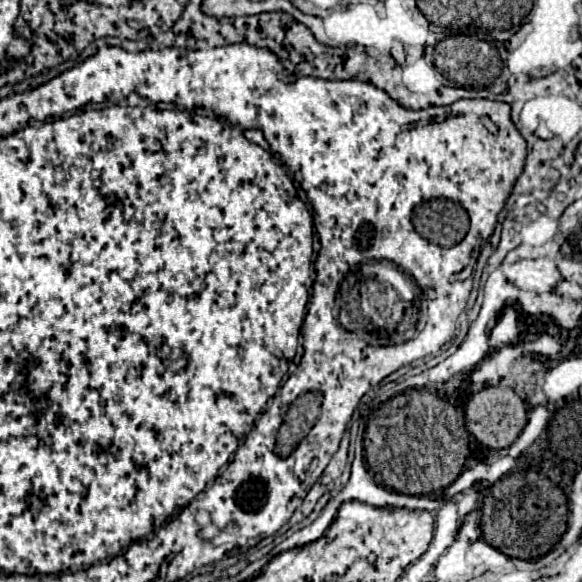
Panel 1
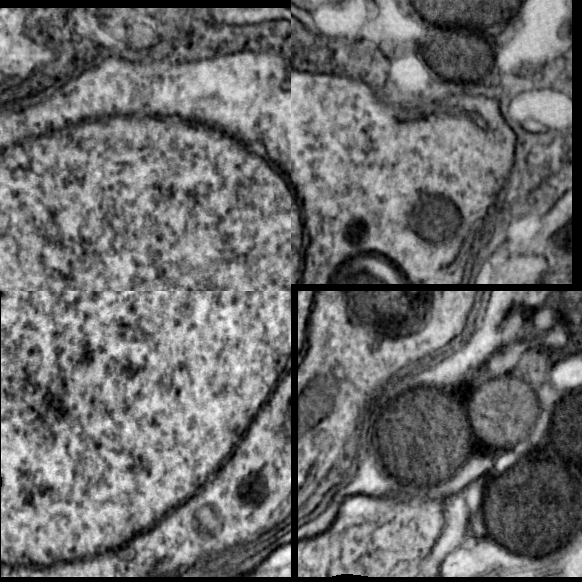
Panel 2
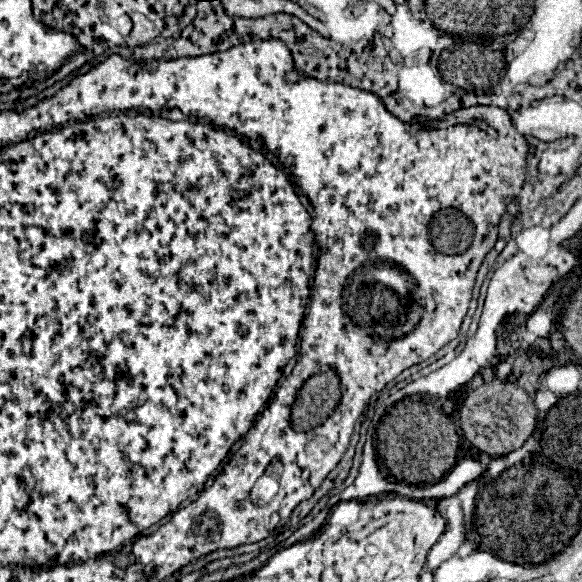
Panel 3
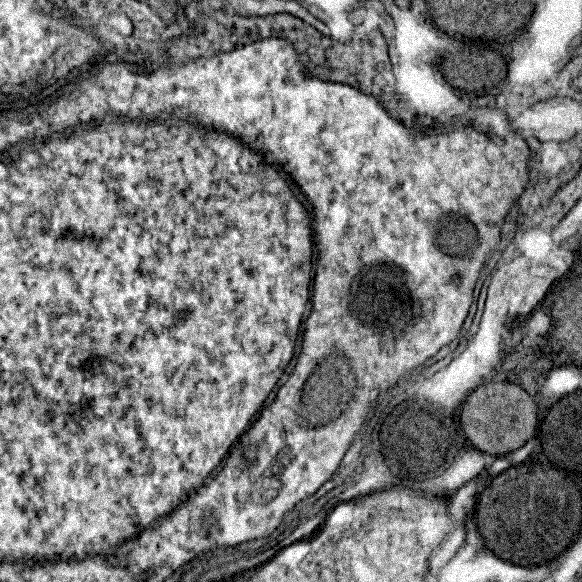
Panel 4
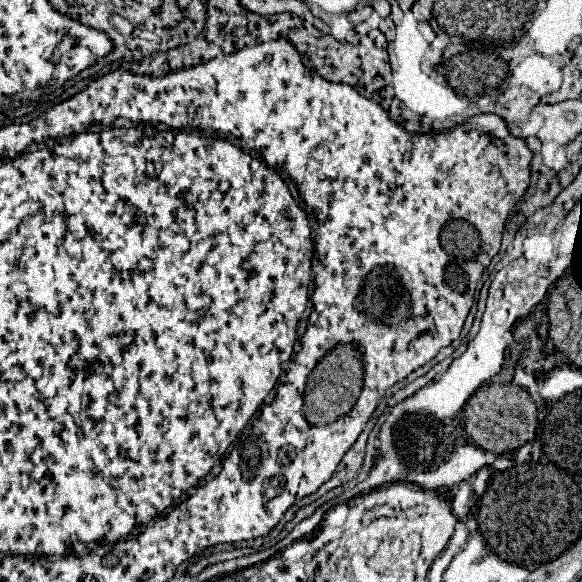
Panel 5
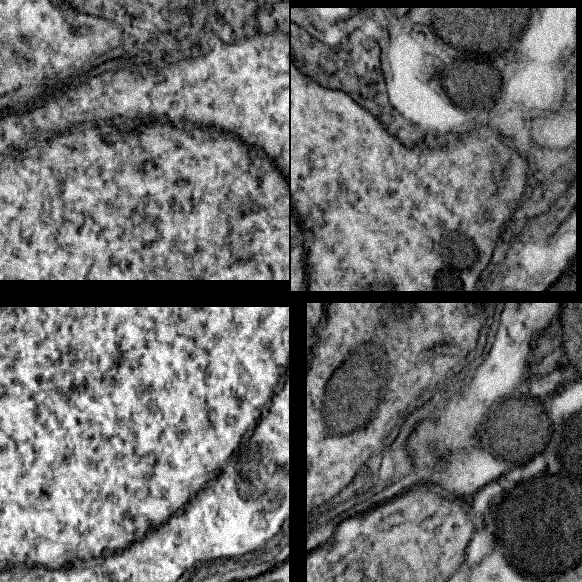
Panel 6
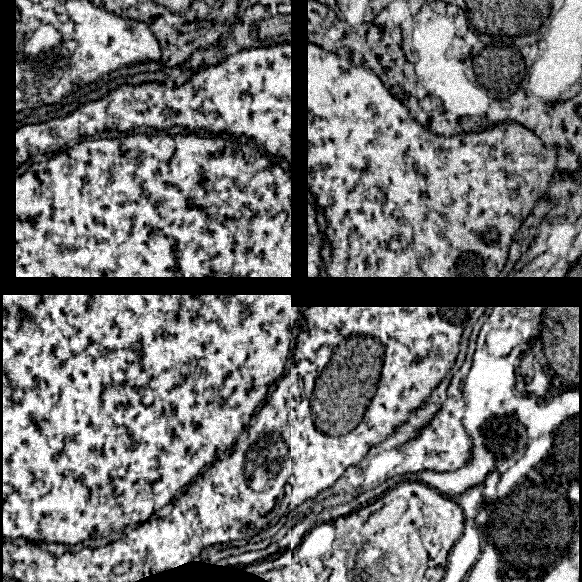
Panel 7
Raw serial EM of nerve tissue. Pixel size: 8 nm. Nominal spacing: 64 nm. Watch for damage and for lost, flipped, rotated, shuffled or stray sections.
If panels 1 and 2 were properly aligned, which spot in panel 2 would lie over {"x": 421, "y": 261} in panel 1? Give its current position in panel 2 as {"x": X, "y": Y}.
{"x": 410, "y": 254}

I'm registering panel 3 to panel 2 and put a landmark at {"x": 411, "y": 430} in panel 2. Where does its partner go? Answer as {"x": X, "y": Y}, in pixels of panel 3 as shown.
{"x": 405, "y": 436}

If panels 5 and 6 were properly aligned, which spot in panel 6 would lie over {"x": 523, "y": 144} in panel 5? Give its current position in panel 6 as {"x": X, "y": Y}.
{"x": 517, "y": 151}

